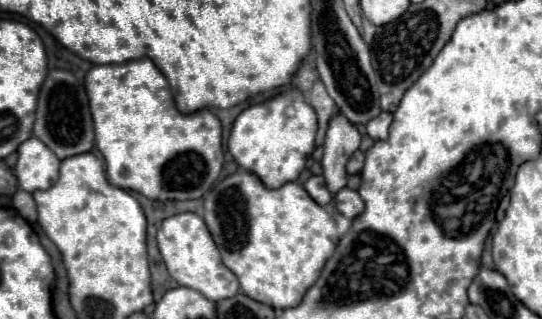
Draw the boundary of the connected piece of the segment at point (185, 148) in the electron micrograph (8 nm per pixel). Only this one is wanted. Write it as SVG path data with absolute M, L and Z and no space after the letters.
M138 59L122 65L94 65L86 73L86 93L94 119L96 145L106 159L106 177L112 185L132 189L148 199L200 199L218 179L224 163L222 125L210 109L184 115L176 109L166 77L150 59Z

